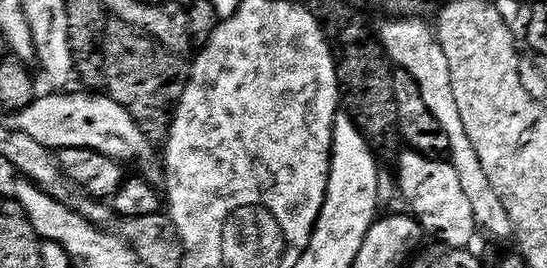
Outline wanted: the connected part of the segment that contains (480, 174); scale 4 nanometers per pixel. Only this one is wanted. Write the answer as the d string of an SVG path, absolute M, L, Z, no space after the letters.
M395 17L386 20L380 30L380 41L386 49L386 56L399 71L411 74L420 88L420 96L432 108L432 116L440 120L444 132L448 132L450 149L448 161L456 168L460 176L460 184L464 193L468 195L468 201L472 204L472 212L476 216L479 227L487 230L494 238L514 238L514 225L500 200L496 196L496 188L492 188L487 174L484 172L484 164L480 164L480 156L476 156L476 148L472 146L472 140L468 140L468 131L464 128L464 120L460 116L460 107L456 104L456 92L452 90L452 72L448 68L448 56L444 56L444 48L438 42L438 36L433 25L430 26L422 18Z

